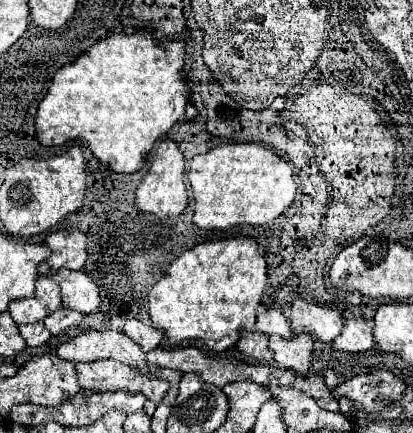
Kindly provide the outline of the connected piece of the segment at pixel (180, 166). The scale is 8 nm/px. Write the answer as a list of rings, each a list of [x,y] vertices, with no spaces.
[[[161,140],[155,148],[151,168],[137,188],[137,194],[135,194],[137,206],[143,212],[149,212],[157,218],[179,216],[187,208],[187,200],[189,200],[187,190],[185,190],[185,182],[183,182],[183,170],[185,170],[185,158],[183,158],[179,146],[173,140]]]

